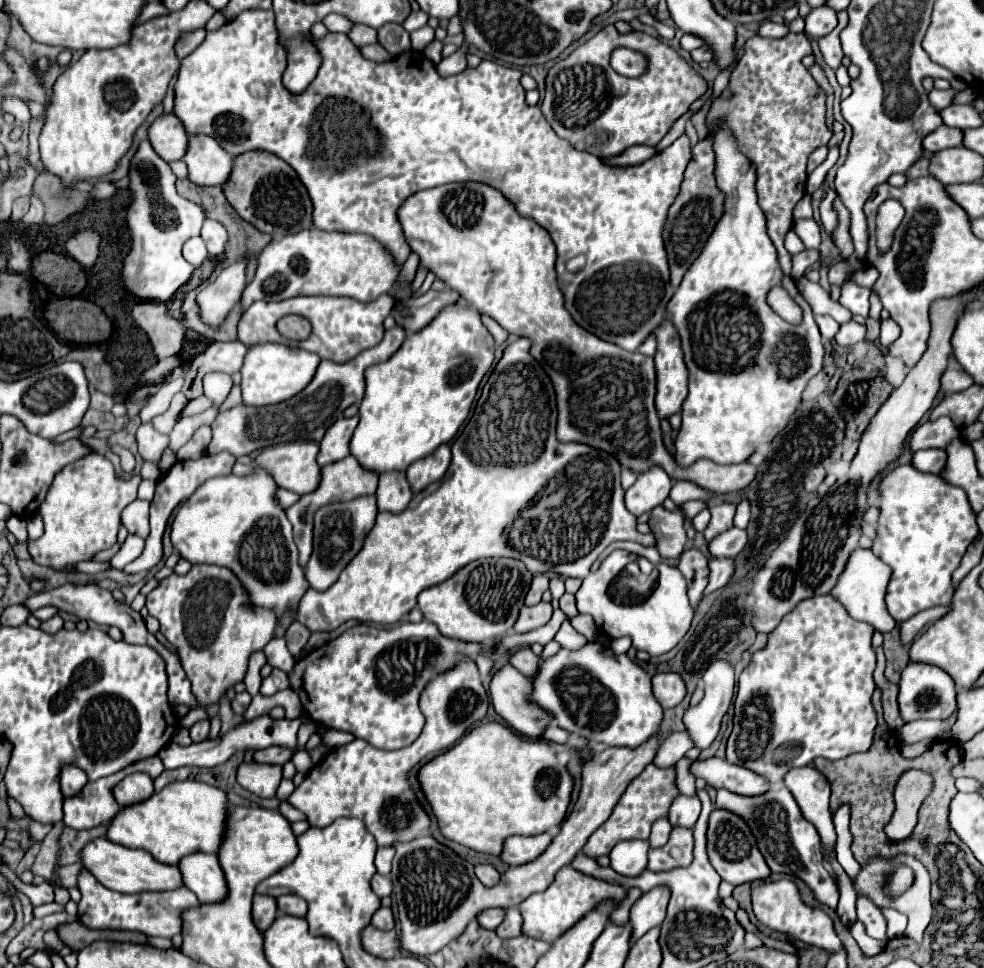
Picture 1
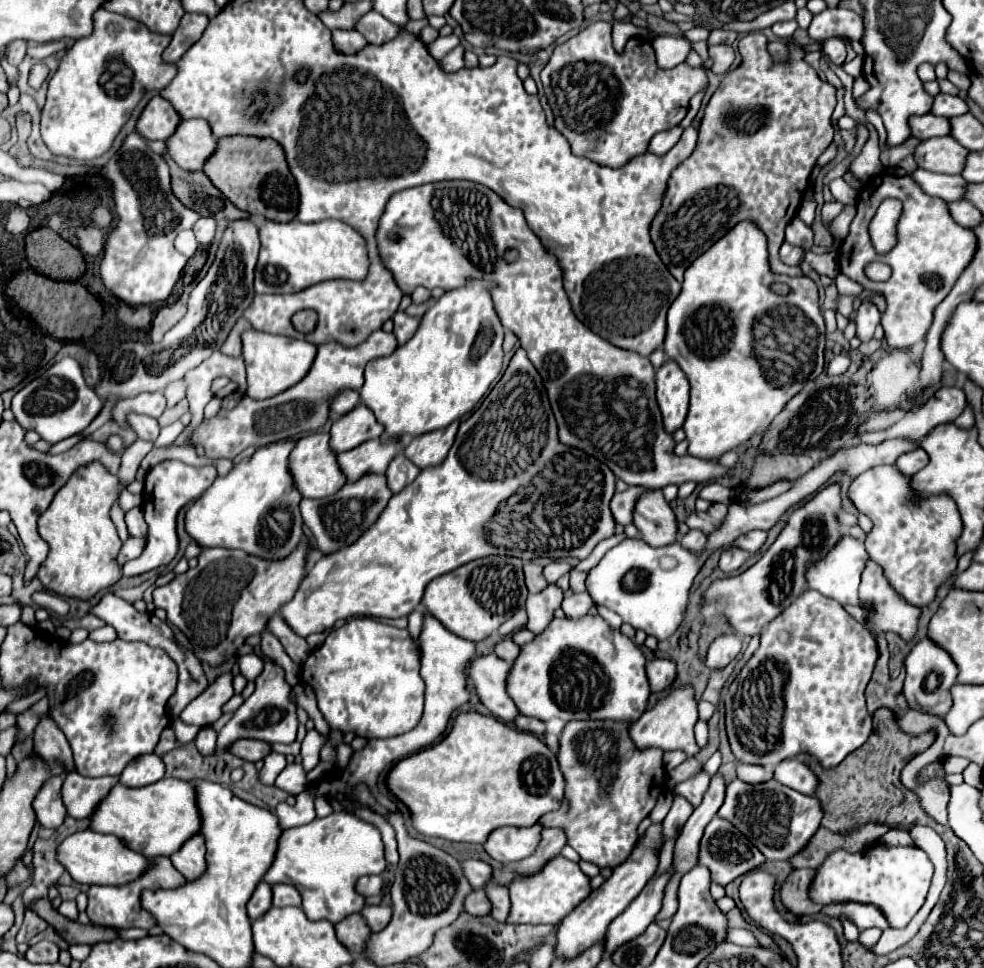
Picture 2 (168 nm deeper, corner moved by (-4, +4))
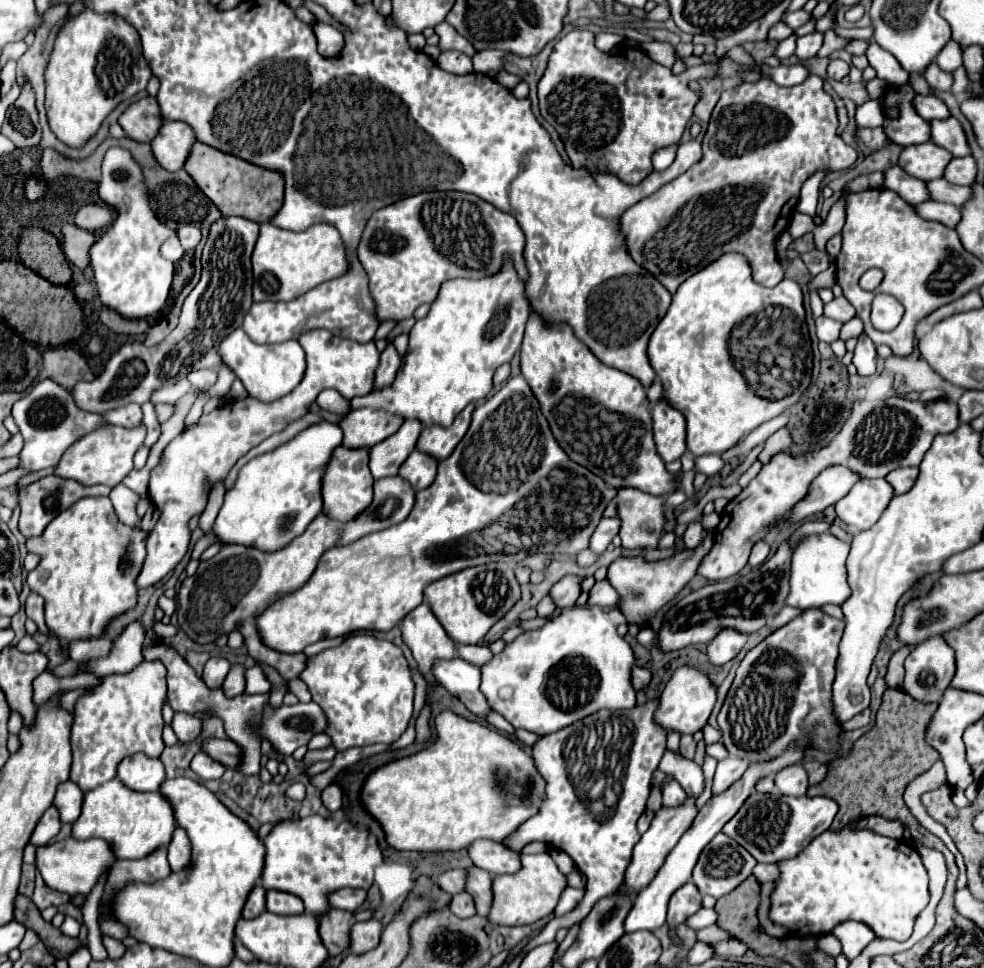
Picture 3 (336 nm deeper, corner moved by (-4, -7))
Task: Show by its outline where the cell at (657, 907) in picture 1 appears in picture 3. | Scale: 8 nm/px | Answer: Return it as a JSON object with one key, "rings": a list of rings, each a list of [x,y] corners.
{"rings":[[[725,757],[717,763],[717,771],[715,771],[715,779],[713,779],[713,795],[719,791],[725,791],[727,787],[731,787],[731,783],[735,783],[743,771],[747,769],[749,763],[745,763],[739,757]]]}

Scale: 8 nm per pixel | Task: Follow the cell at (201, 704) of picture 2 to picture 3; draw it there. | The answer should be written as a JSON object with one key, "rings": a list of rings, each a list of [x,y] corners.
{"rings":[[[213,657],[205,663],[205,669],[203,669],[203,681],[209,685],[209,687],[221,687],[227,671],[229,671],[229,661],[223,659],[223,657]]]}

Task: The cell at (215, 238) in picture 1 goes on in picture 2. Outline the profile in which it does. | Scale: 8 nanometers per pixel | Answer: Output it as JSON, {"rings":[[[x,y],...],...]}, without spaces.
{"rings":[[[213,216],[199,218],[197,224],[195,224],[195,228],[193,228],[193,232],[195,232],[195,236],[197,236],[197,242],[203,244],[203,246],[207,246],[207,244],[213,242],[215,230],[217,230],[217,222],[215,222]]]}

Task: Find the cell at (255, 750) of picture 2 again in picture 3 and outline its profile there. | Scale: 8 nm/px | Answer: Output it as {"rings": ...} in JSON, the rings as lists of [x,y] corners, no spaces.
{"rings":[[[211,737],[203,739],[201,751],[219,763],[225,763],[225,767],[231,767],[231,769],[237,767],[237,763],[241,759],[239,747],[229,739],[211,739]]]}

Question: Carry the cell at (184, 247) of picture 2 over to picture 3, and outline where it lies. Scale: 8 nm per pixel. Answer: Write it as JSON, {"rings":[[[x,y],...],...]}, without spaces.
{"rings":[[[169,237],[169,239],[161,245],[161,255],[163,255],[165,259],[177,263],[177,261],[185,255],[185,251],[183,251],[183,247],[179,245],[179,239],[177,239],[177,237]]]}

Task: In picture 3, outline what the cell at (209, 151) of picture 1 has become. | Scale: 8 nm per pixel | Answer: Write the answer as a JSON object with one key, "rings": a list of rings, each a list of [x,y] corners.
{"rings":[[[163,121],[159,133],[151,141],[151,151],[157,163],[167,171],[183,169],[187,151],[195,141],[195,133],[181,121]]]}

